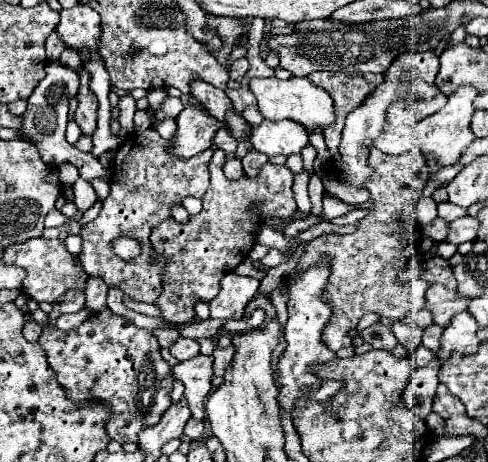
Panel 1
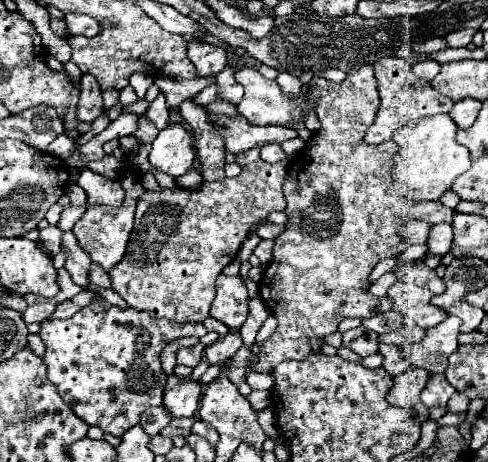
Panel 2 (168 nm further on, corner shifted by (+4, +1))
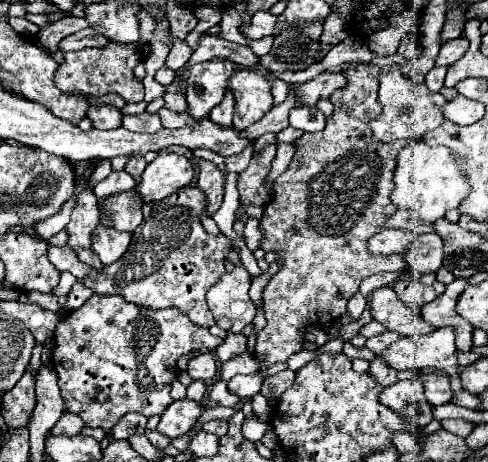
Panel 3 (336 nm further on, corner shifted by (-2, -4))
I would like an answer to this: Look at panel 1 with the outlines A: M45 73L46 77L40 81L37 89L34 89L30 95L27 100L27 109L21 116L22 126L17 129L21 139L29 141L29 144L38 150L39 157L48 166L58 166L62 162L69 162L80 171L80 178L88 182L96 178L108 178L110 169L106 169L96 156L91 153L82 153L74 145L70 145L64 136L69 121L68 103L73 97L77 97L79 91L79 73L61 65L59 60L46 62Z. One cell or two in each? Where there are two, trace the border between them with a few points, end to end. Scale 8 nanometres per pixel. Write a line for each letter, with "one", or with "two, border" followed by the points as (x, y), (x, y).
A: one

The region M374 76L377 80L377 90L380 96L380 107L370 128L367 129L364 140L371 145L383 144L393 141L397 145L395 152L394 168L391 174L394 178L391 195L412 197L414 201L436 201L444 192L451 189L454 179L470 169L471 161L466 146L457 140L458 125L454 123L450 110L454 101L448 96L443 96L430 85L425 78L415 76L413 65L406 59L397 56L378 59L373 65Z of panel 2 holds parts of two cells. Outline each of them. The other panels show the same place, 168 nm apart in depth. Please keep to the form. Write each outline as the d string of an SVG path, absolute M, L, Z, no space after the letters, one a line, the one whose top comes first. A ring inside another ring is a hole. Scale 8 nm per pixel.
M397 56L378 59L373 65L374 76L377 80L377 90L380 96L380 107L370 128L367 129L364 140L371 145L383 144L393 141L395 132L403 128L411 120L418 120L425 115L438 115L449 113L454 106L454 101L448 96L443 96L430 85L425 78L415 76L413 65L406 59Z
M449 113L425 115L399 128L393 137L397 152L391 171L394 182L389 193L412 197L414 201L436 201L451 189L454 179L467 172L471 165L469 151L457 140L458 130Z

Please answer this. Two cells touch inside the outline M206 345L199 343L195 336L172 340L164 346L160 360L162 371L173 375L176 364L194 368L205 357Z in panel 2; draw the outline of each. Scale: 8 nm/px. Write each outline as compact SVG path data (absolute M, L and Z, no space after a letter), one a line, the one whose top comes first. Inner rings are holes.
M195 336L178 338L172 340L170 343L166 343L160 356L162 371L166 372L167 375L173 375L173 370L177 364L176 351L183 347L194 346L198 343L199 338Z
M198 343L194 346L183 347L176 351L177 364L194 368L205 357L206 345Z

